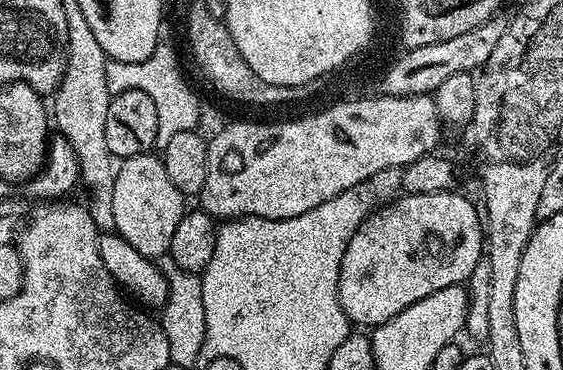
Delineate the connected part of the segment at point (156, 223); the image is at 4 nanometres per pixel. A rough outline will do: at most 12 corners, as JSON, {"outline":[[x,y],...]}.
{"outline":[[155,154],[114,169],[114,231],[168,255],[185,197]]}

